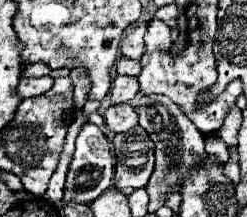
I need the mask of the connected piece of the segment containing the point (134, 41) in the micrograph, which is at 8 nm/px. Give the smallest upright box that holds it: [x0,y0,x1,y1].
[120,24,148,60]

